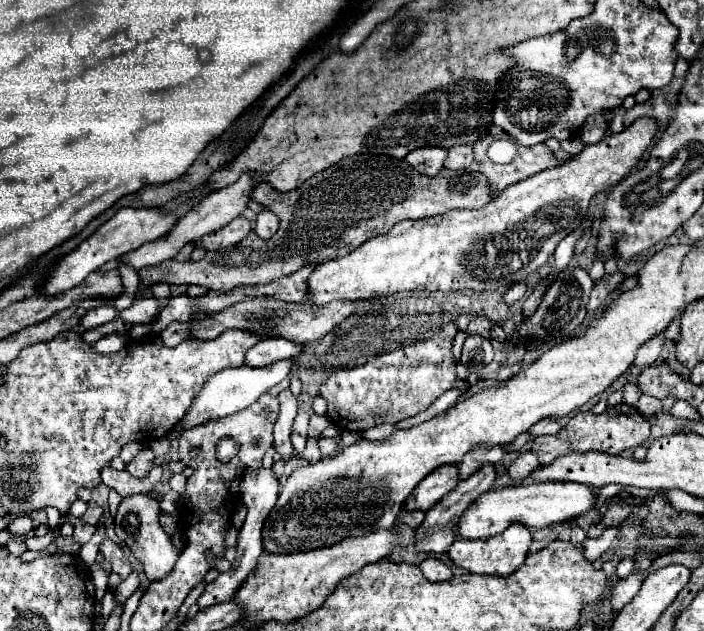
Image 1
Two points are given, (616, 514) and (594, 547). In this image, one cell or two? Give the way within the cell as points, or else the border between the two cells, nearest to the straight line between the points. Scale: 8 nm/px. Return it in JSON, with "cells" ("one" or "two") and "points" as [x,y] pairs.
{"cells":"two","points":[[587,536],[589,536],[590,538],[601,537],[601,535],[609,527],[619,526]]}

